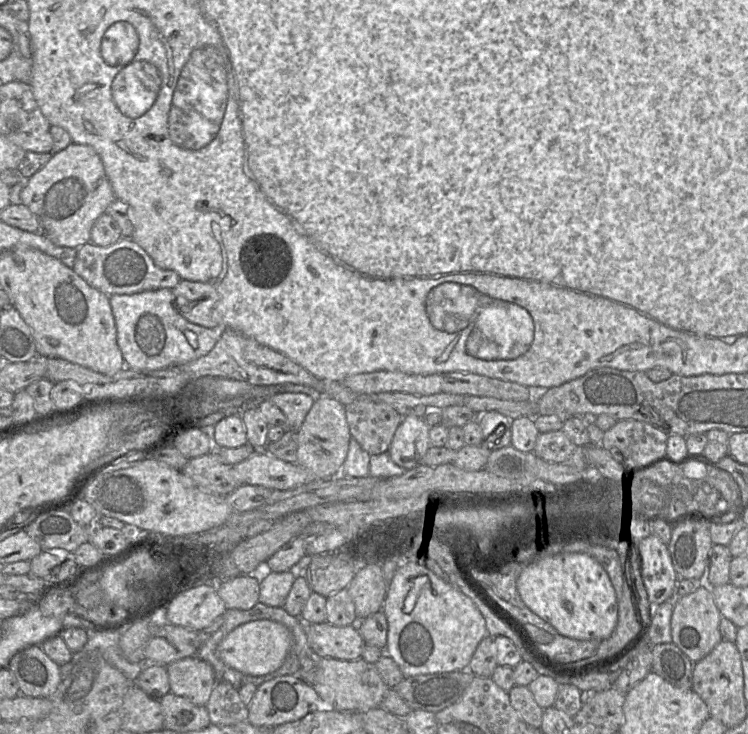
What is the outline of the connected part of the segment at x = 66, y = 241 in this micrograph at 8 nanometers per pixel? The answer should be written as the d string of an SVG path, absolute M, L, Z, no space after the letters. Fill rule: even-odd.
M72 142L52 155L46 165L25 181L21 203L34 213L41 231L57 246L79 248L90 242L95 220L116 199L100 156L89 145Z

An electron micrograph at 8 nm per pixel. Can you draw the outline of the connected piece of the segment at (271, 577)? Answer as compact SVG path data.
M303 567L286 572L263 570L254 575L259 580L259 602L268 606L283 607L290 589L298 575L303 573Z

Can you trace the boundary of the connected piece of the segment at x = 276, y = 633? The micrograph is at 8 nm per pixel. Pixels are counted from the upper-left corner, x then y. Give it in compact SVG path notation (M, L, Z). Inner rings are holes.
M256 620L232 630L219 643L218 657L229 667L244 675L263 676L277 670L292 647L292 635L281 623L271 620Z

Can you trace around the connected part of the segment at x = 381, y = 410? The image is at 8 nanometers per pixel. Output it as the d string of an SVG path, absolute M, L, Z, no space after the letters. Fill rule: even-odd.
M358 397L345 406L351 437L370 455L388 451L402 416L390 405Z

